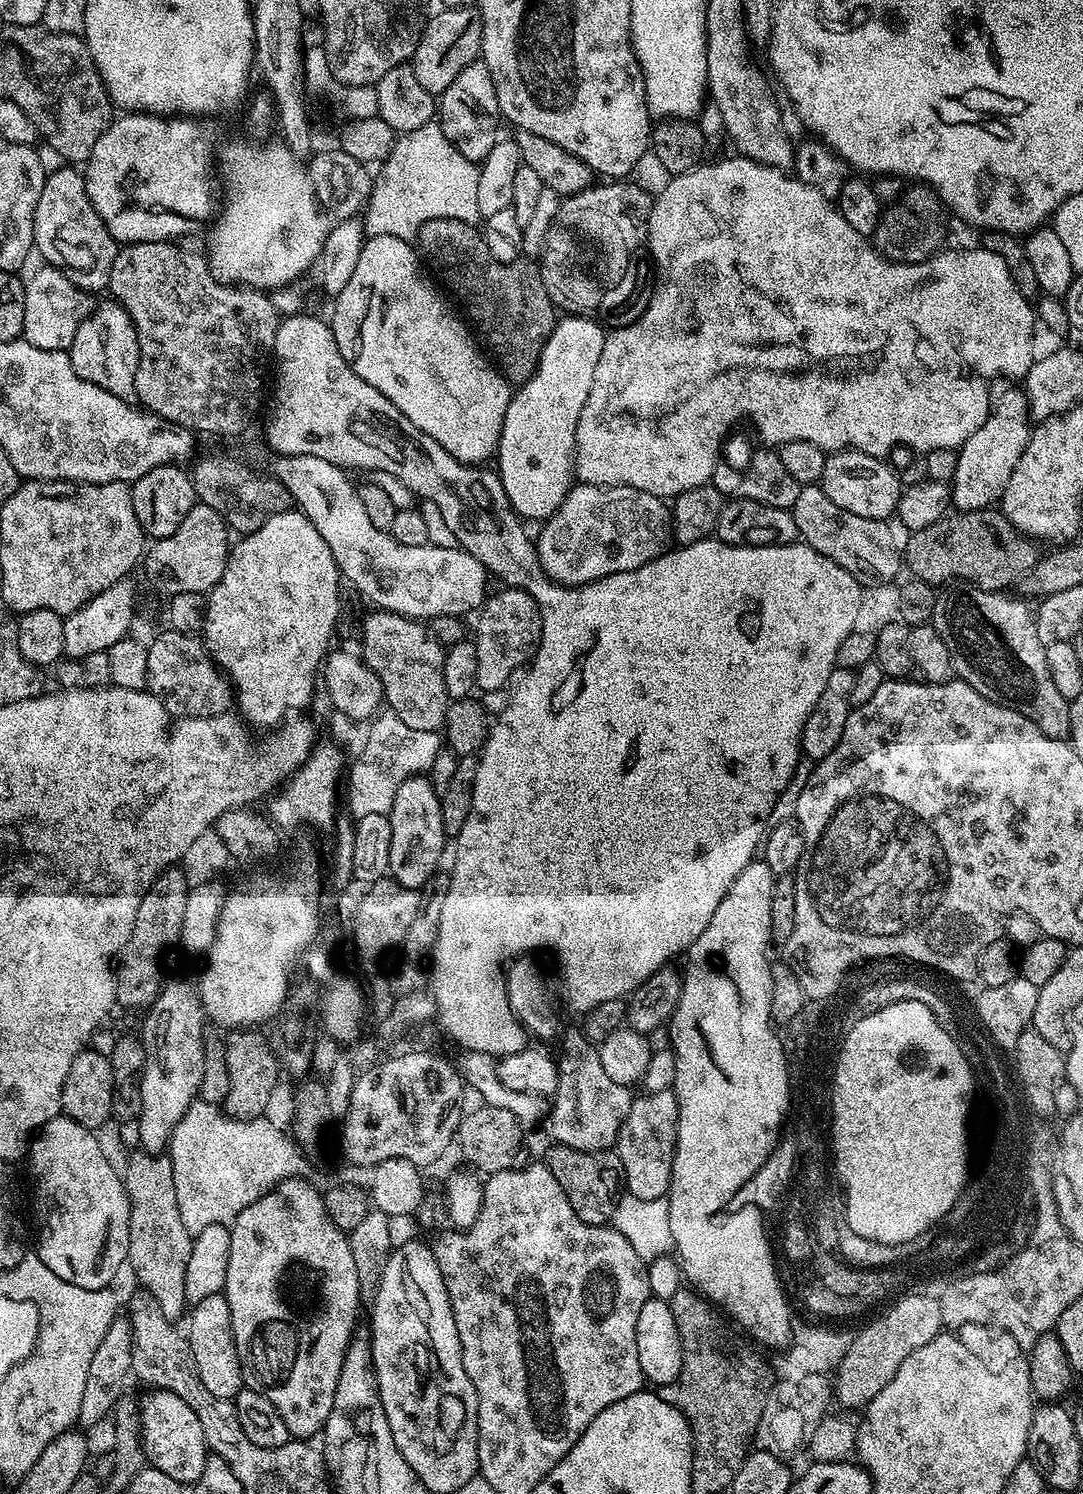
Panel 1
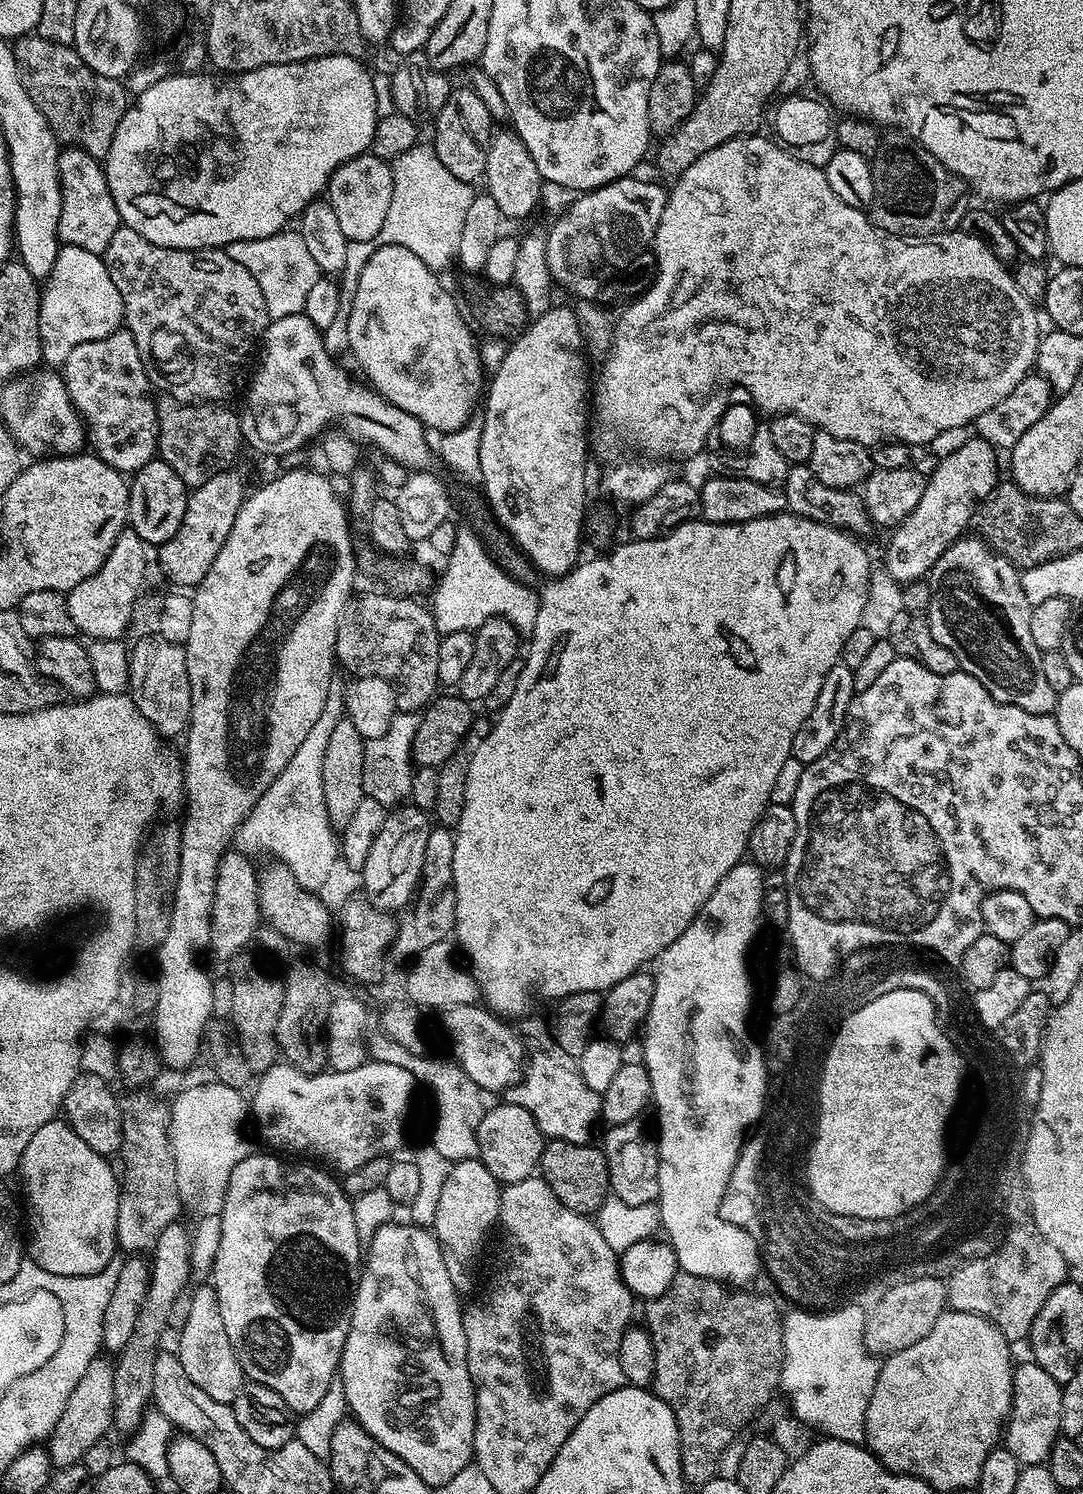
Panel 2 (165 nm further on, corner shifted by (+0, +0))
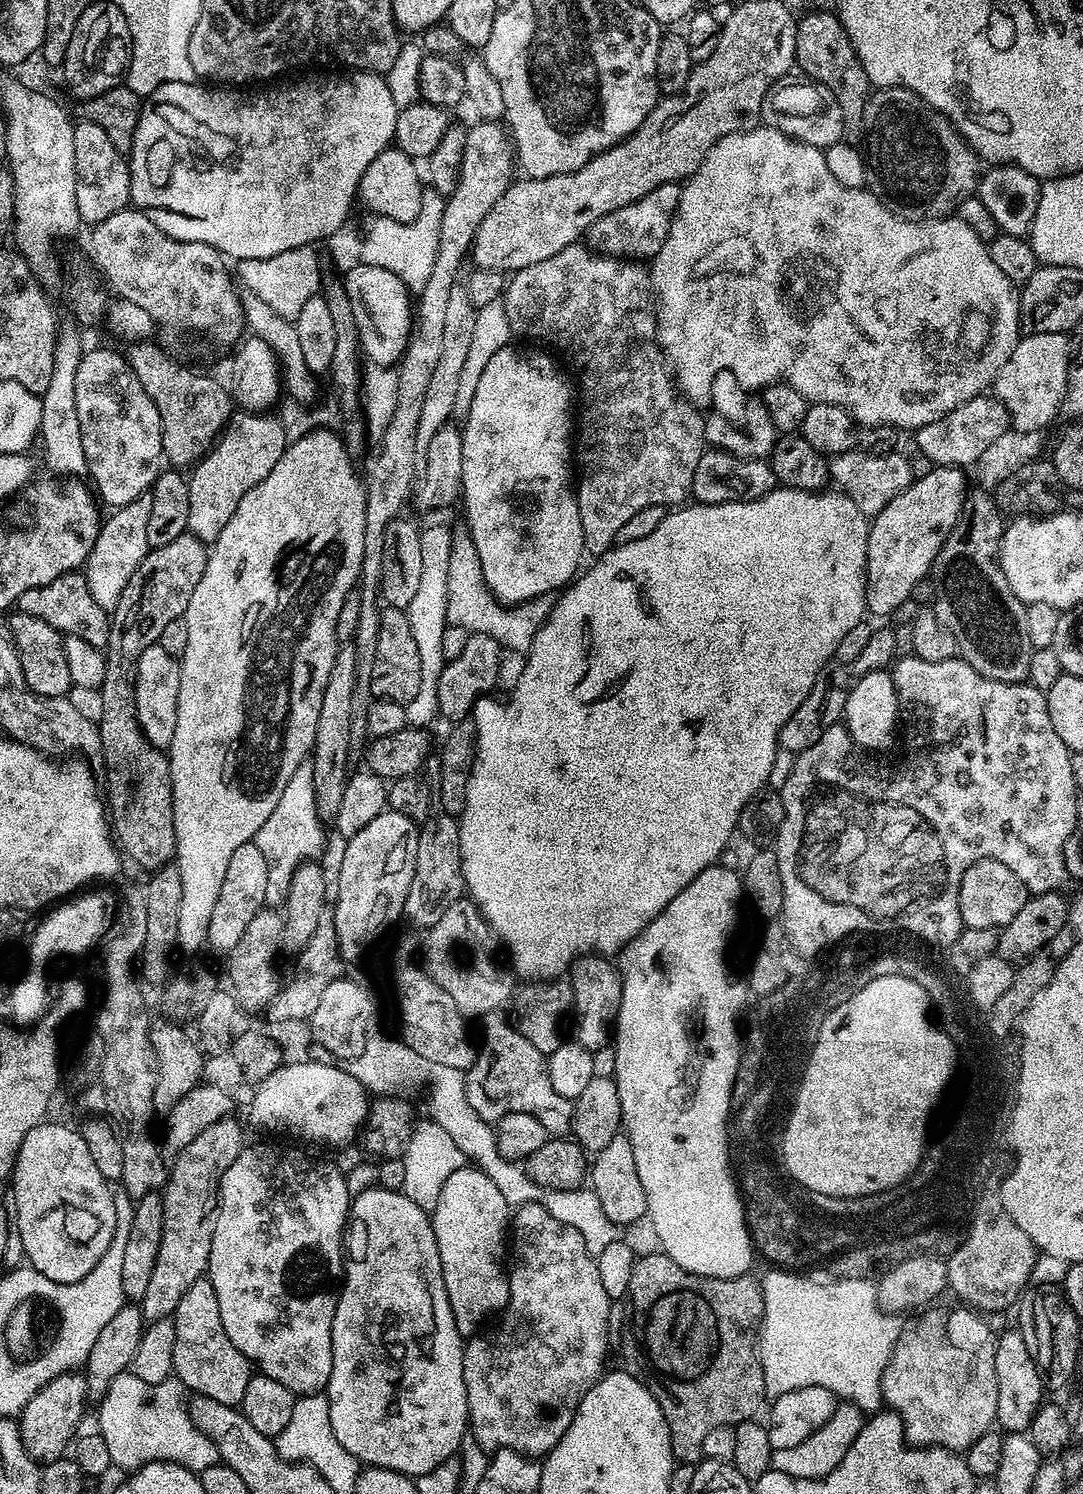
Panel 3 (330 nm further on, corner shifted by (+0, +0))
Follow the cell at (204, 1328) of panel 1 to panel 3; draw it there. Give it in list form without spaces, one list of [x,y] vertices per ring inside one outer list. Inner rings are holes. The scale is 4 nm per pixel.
[[[207,1278],[194,1282],[194,1286],[190,1286],[186,1294],[182,1294],[182,1302],[178,1302],[172,1320],[172,1371],[175,1379],[179,1380],[189,1393],[214,1398],[214,1402],[239,1406],[246,1394],[246,1386],[250,1386],[254,1365],[246,1358],[246,1354],[242,1354],[242,1350],[238,1350],[238,1346],[234,1346],[234,1342],[230,1342],[230,1334],[226,1334],[226,1326],[222,1326],[218,1294],[214,1294],[214,1286]]]

